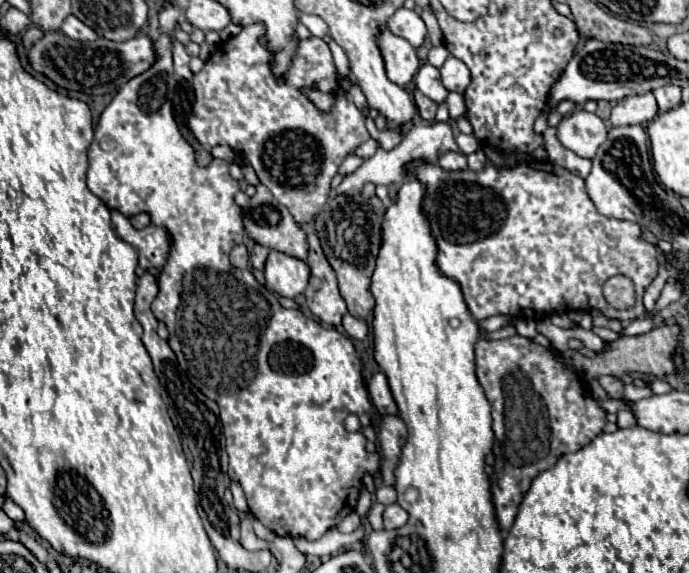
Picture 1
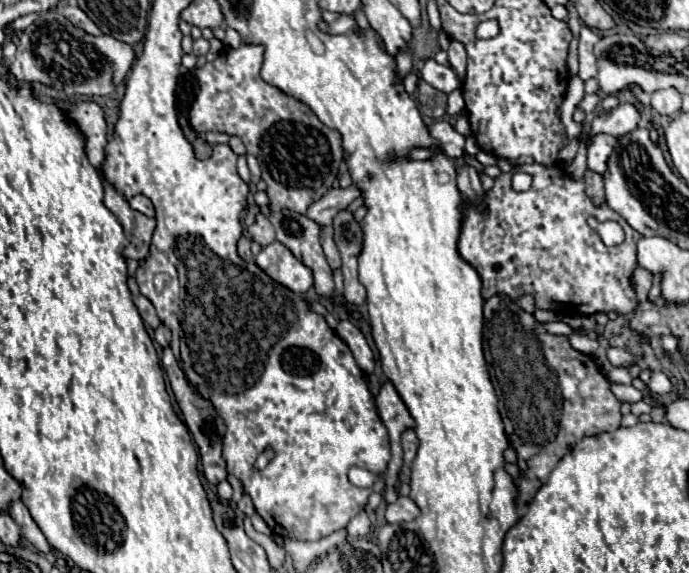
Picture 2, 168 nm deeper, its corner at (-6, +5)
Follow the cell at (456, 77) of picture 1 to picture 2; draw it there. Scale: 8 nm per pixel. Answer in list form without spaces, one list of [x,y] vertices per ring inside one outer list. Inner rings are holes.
[[[458,41],[450,43],[448,61],[450,61],[450,67],[454,69],[456,77],[462,81],[466,77],[466,49],[462,43],[458,43]]]

